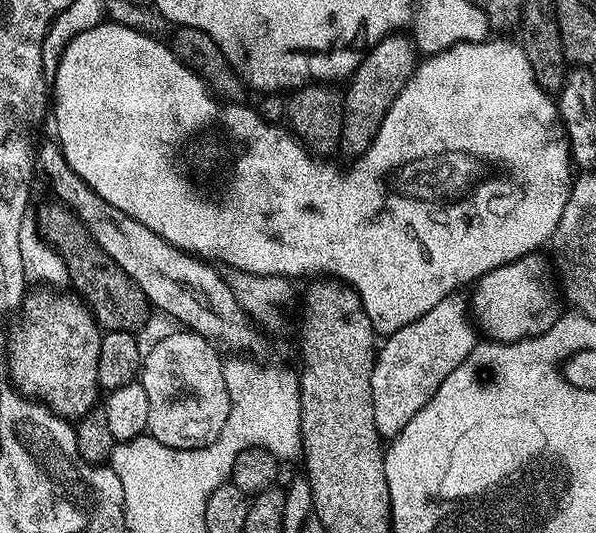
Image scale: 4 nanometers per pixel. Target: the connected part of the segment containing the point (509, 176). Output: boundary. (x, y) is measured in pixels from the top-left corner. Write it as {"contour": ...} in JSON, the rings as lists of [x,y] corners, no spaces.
{"contour":[[[102,22],[73,37],[60,54],[53,83],[54,139],[67,165],[106,204],[124,212],[129,219],[141,222],[175,248],[206,262],[220,260],[231,270],[252,272],[254,276],[334,278],[359,295],[363,312],[371,324],[405,326],[421,318],[421,314],[433,310],[433,306],[437,306],[437,302],[450,292],[460,291],[464,287],[462,284],[474,285],[494,268],[528,256],[530,252],[540,251],[557,230],[557,222],[561,222],[565,206],[573,200],[571,143],[559,117],[559,105],[536,82],[522,47],[515,42],[510,44],[507,40],[495,39],[488,38],[481,44],[455,44],[444,52],[428,55],[424,59],[427,61],[416,67],[410,82],[405,90],[401,90],[393,106],[389,106],[389,114],[385,114],[383,124],[366,152],[354,157],[350,161],[351,168],[342,172],[337,165],[330,164],[330,159],[312,154],[294,132],[264,120],[254,107],[246,108],[243,102],[220,103],[199,74],[184,66],[164,41],[162,44],[154,35],[130,29],[129,26]]]}

